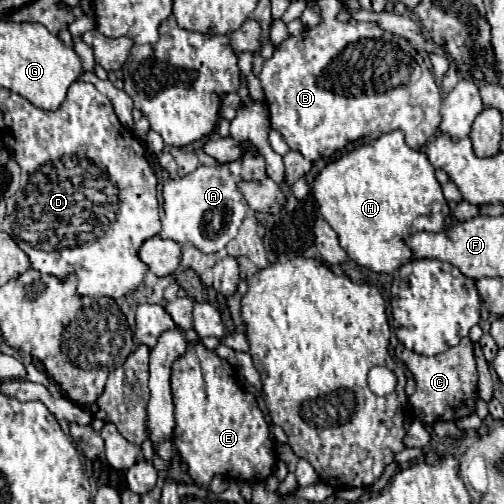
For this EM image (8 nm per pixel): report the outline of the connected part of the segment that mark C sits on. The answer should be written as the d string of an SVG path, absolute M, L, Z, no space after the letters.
M462 338L458 346L448 348L436 356L420 356L402 344L396 346L396 356L408 366L416 380L416 392L410 396L410 404L414 412L422 418L422 422L432 424L436 420L458 420L468 416L476 408L476 366L474 366L474 352L470 338Z

